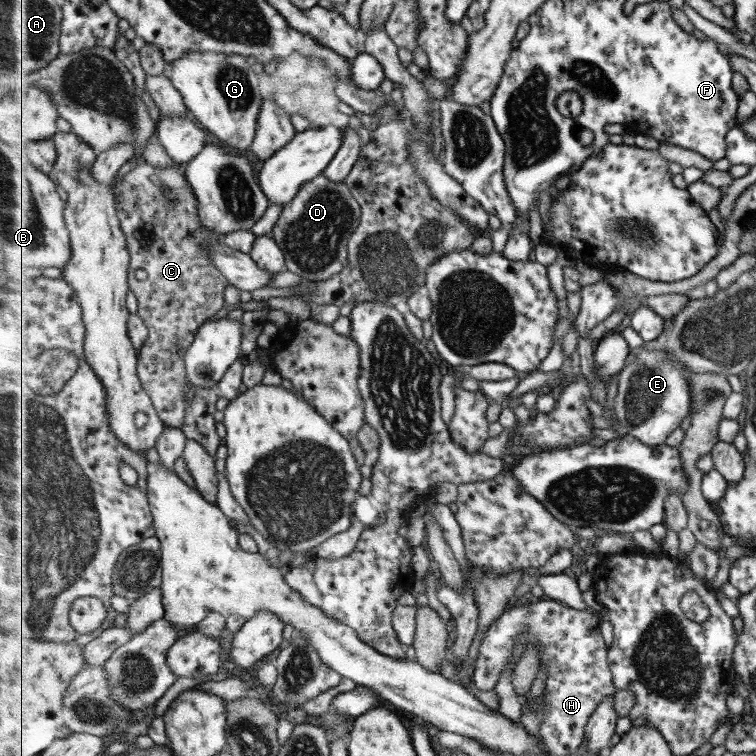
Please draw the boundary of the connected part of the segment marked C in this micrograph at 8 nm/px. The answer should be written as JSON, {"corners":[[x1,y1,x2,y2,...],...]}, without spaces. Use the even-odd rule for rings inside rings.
{"corners":[[142,160,139,165,133,167,132,171,125,174,123,178,116,182,116,202,118,202,118,213,119,221,122,224,122,229,126,235,126,240,130,252,130,290,135,294,138,301,138,316,145,322,145,325,149,330,149,339,143,348,140,349,139,353,139,366,138,375,142,379,142,384,146,388,146,391,150,394,152,401,154,402,154,407,158,410,158,415,166,423,167,427,177,427,181,428,182,424,186,420,186,410,187,401,185,398,190,398,190,393,192,392,193,386,187,378,187,367,186,367,186,354,191,344,195,340,198,329,208,320,211,319,223,306,225,306,225,288,230,285,229,279,223,274,223,271,219,267,215,266,215,263,210,256,210,252,206,251,206,247,210,243,217,245,222,241,222,236,216,234,215,231,211,231,209,227,202,224,202,219,199,215,199,200,197,195,195,195,195,190,193,186,188,182,186,172,179,170,179,165,176,164,167,167,155,167,153,164,148,164,146,161]]}

